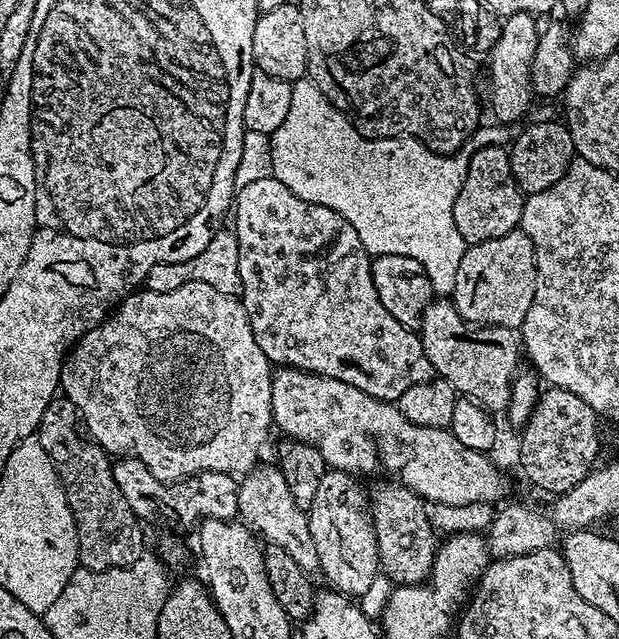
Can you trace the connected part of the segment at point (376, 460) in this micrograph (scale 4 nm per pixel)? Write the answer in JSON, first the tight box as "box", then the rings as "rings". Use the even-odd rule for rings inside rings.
{"box":[271,367,507,508],"rings":[[[280,367],[271,378],[271,419],[276,429],[283,431],[284,437],[292,440],[300,440],[309,446],[313,446],[321,454],[321,458],[327,463],[328,469],[336,472],[349,472],[352,474],[360,474],[359,472],[384,472],[384,477],[397,478],[398,483],[404,488],[417,496],[422,496],[424,501],[435,504],[448,504],[451,508],[463,508],[466,504],[491,504],[494,500],[499,500],[507,492],[507,480],[487,461],[488,457],[484,453],[477,450],[469,450],[469,446],[464,446],[462,442],[457,442],[457,438],[446,428],[426,428],[425,426],[417,426],[413,422],[409,422],[409,418],[405,418],[405,414],[401,414],[398,403],[389,400],[378,400],[369,394],[365,394],[361,390],[357,390],[355,386],[349,386],[340,380],[334,380],[328,376],[318,376],[312,372],[303,372],[300,368]]]}

